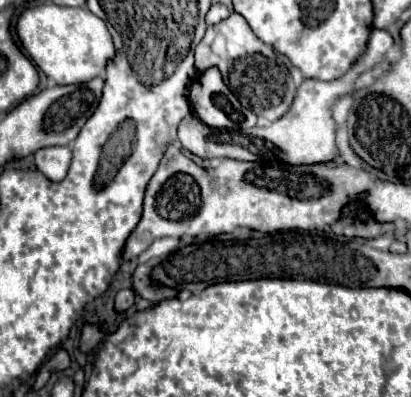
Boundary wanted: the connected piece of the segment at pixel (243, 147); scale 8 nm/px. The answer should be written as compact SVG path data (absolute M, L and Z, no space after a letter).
M374 29L366 53L356 61L356 65L336 81L320 81L320 79L306 79L296 93L294 103L290 105L288 113L274 121L268 127L254 127L252 131L226 131L226 129L212 129L204 125L194 113L186 115L178 127L178 141L194 155L210 160L210 169L216 168L224 158L240 159L240 161L282 161L288 165L314 165L314 163L328 163L336 161L340 155L336 145L336 135L340 125L334 121L330 107L339 98L347 96L355 90L356 79L376 67L380 61L386 59L386 51L392 47L392 35L382 29Z

